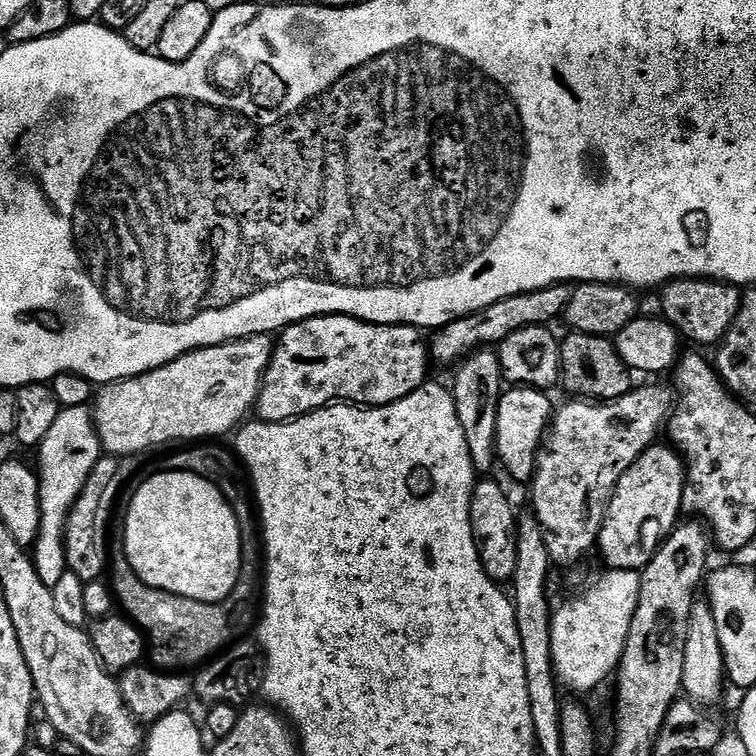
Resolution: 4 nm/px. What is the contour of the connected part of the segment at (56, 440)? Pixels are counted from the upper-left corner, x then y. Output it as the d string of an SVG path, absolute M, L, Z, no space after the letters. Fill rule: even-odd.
M91 407L63 409L62 422L47 432L46 438L39 446L38 455L42 522L30 555L38 570L38 578L42 578L47 588L52 588L54 582L58 582L58 578L62 578L62 574L68 571L64 547L64 527L68 525L68 515L102 455Z

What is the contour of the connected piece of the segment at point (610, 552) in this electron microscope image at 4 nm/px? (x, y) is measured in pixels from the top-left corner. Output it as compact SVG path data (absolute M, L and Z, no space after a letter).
M657 442L645 450L626 474L618 478L612 490L598 541L598 553L609 569L640 572L681 519L686 479L684 461L675 448L663 448L662 444Z

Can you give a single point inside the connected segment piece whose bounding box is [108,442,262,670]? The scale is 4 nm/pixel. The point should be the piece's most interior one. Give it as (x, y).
(179, 633)

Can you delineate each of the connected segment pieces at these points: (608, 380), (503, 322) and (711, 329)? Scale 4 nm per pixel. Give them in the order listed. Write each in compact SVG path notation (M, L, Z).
M569 331L568 337L560 340L560 378L559 383L569 392L569 397L583 398L589 402L607 402L622 398L634 387L634 373L632 369L622 362L615 343L607 336L595 336L594 334L582 334Z
M567 283L551 284L549 288L540 288L536 292L523 292L522 294L514 294L502 298L498 302L494 302L488 308L482 309L480 312L474 312L470 316L458 316L456 319L444 324L440 328L435 329L433 340L430 340L430 356L433 361L436 360L440 364L452 364L464 359L470 352L483 349L485 346L499 346L503 340L510 338L510 334L514 334L523 328L539 328L541 326L551 325L551 320L559 321L564 315L564 310L572 297L572 288Z
M685 278L669 280L663 285L660 308L663 319L667 320L677 332L688 336L696 344L719 345L730 330L740 309L741 289L734 284L707 278Z

